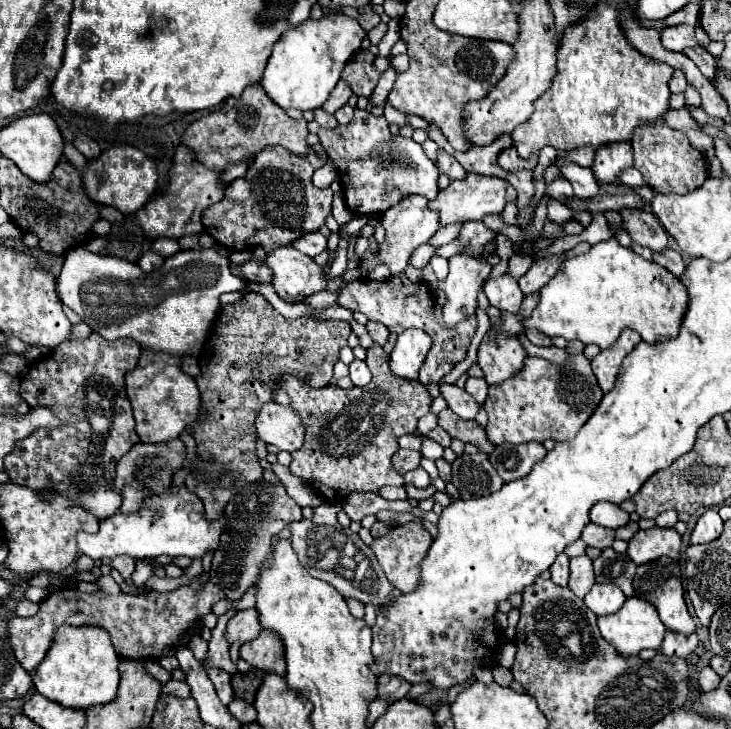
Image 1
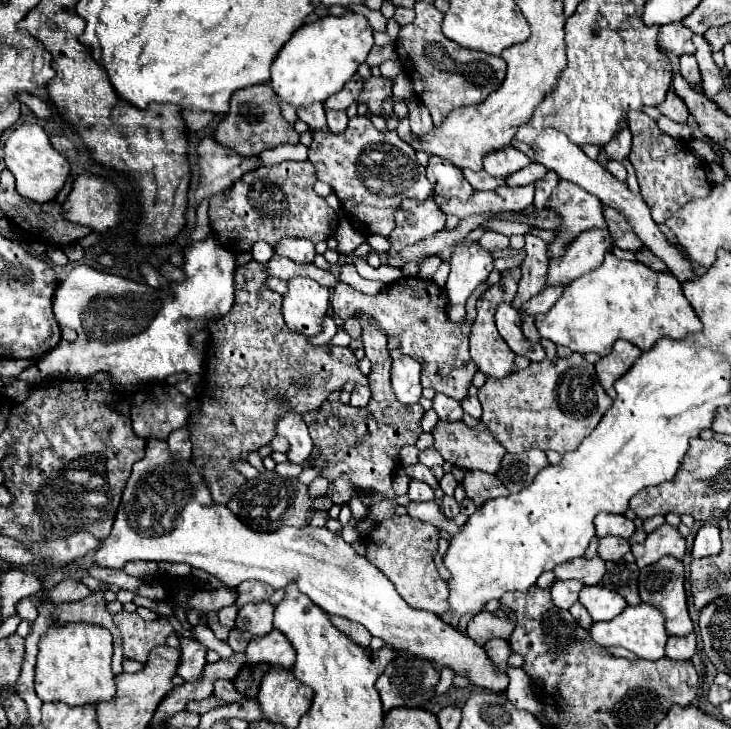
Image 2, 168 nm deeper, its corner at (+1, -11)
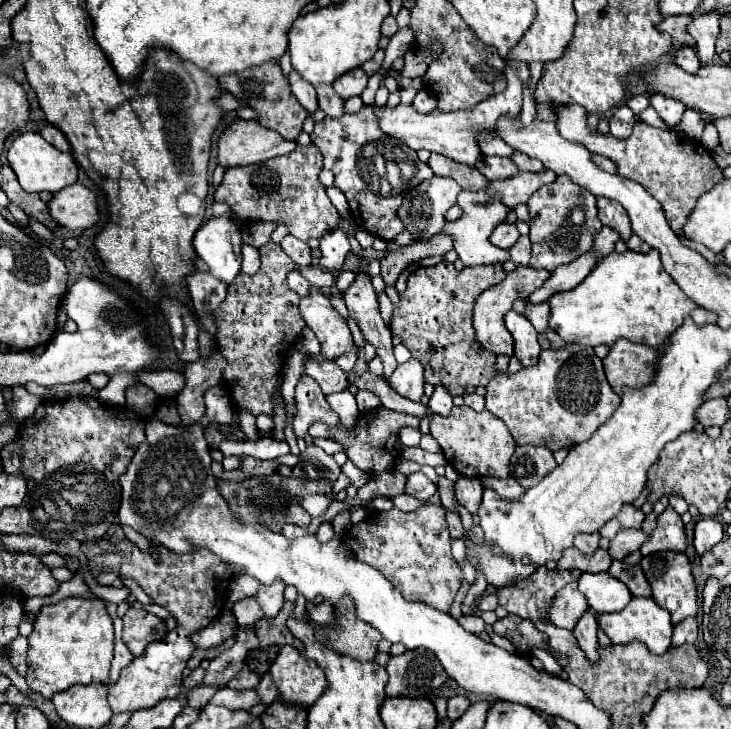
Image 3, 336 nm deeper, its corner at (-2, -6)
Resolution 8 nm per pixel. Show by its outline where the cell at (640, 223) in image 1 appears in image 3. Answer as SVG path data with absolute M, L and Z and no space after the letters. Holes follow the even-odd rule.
M598 198L598 218L604 226L610 226L614 228L622 240L628 240L630 234L632 234L632 228L630 228L630 218L626 214L626 210L614 202L614 200L608 200L608 198Z

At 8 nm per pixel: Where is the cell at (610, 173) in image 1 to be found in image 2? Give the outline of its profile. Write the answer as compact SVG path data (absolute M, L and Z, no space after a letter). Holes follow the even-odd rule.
M623 127L623 131L619 131L619 135L615 135L615 139L611 139L611 143L607 143L605 155L611 161L623 161L623 159L627 159L629 151L631 151L631 131L629 131L629 127Z

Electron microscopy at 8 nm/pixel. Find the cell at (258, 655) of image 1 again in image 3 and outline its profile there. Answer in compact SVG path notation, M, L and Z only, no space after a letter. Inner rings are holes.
M280 612L274 620L260 620L260 622L258 622L258 626L256 626L256 636L258 636L262 648L290 644L290 646L294 646L296 650L302 652L304 644L290 634L290 630L288 630L288 626L286 626L286 618L288 618L288 614L286 614L286 612Z

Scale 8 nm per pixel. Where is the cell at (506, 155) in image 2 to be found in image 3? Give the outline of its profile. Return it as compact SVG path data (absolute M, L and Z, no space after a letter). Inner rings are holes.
M482 134L482 138L478 138L478 146L482 150L484 156L500 156L500 158L512 158L514 148L508 146L500 136L496 134Z

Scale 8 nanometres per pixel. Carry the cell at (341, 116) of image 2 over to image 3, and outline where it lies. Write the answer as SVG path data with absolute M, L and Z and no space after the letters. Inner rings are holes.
M316 86L318 106L328 118L340 118L344 114L344 100L334 94L332 86Z

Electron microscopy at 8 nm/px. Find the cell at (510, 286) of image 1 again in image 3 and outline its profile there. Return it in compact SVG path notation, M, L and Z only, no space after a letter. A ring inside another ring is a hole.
M510 310L506 314L506 328L514 338L514 356L520 358L522 366L534 366L542 348L538 342L538 332L530 324L530 320Z

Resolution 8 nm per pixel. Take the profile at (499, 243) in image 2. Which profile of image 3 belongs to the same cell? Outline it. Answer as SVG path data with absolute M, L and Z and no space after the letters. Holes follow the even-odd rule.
M498 224L498 226L494 228L492 236L490 236L490 242L492 242L494 246L498 246L498 248L508 250L508 248L512 248L512 246L516 244L518 236L520 236L520 234L518 234L518 228L516 228L514 224Z

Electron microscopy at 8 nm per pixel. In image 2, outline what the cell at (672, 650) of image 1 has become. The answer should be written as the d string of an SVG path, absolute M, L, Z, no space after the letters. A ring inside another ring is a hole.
M695 633L685 635L685 637L669 637L667 641L667 657L681 661L681 659L691 659L695 653Z

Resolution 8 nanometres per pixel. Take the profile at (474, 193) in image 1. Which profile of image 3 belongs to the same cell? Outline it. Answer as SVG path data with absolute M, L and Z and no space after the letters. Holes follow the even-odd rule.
M550 170L532 174L532 172L520 172L514 178L508 180L496 180L490 182L486 192L490 196L490 200L494 200L494 196L500 196L500 202L504 202L508 208L516 208L518 204L526 204L528 198L542 188L544 184L550 184L556 180L556 174Z

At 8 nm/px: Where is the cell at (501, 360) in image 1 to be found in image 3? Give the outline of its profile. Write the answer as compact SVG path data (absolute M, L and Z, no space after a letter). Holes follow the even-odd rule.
M516 266L516 270L512 270L500 284L490 286L488 290L484 290L476 304L474 304L474 330L476 330L476 340L480 342L480 346L492 354L504 354L504 356L512 356L514 350L514 342L510 332L504 326L504 314L512 308L512 302L516 298L528 298L536 288L542 286L542 282L550 276L548 270L536 270L530 266Z

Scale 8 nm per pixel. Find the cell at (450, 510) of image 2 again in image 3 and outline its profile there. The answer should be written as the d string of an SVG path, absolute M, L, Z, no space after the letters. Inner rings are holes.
M448 510L446 512L446 522L448 522L448 528L450 528L450 536L452 538L460 538L462 536L462 522L460 522L460 516L454 512L454 510Z

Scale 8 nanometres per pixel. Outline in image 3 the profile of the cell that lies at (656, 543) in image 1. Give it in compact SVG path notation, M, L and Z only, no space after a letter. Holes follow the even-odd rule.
M670 506L658 516L658 526L654 528L654 532L648 536L648 540L640 548L642 556L648 556L648 554L660 552L660 550L672 550L672 552L686 550L684 524Z

